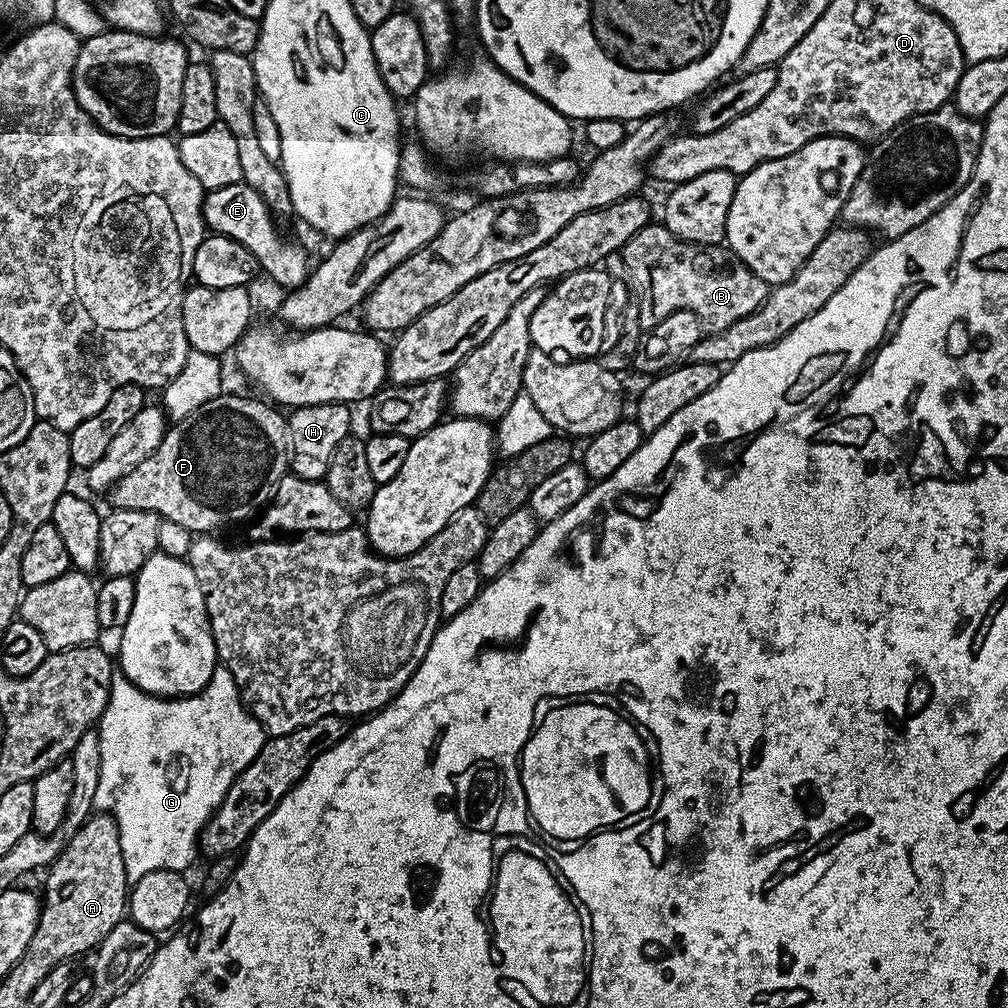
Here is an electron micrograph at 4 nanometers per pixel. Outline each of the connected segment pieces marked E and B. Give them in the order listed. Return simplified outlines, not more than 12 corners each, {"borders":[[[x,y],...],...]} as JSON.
{"borders":[[[248,184],[211,189],[209,233],[242,242],[284,290],[307,280],[303,246],[280,237]],[[649,222],[622,249],[641,329],[690,310],[709,333],[770,285],[720,244]]]}

